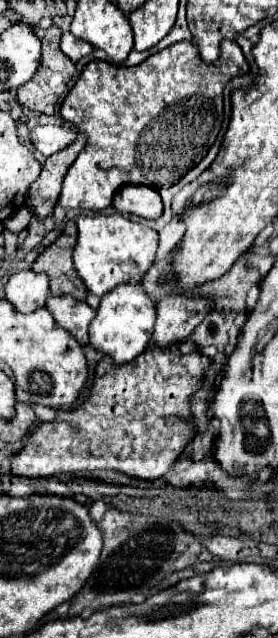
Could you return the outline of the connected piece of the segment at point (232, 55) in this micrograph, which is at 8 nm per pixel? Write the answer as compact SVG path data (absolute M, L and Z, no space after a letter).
M223 39L221 55L213 63L199 59L193 41L179 41L135 67L117 67L99 59L87 63L77 83L61 103L61 117L69 121L77 133L87 135L87 145L69 167L57 205L53 209L55 223L63 223L69 209L83 209L97 213L111 205L111 195L123 185L147 185L153 189L175 185L187 171L191 171L213 147L221 131L219 117L223 105L225 81L247 73L249 65L235 41Z

